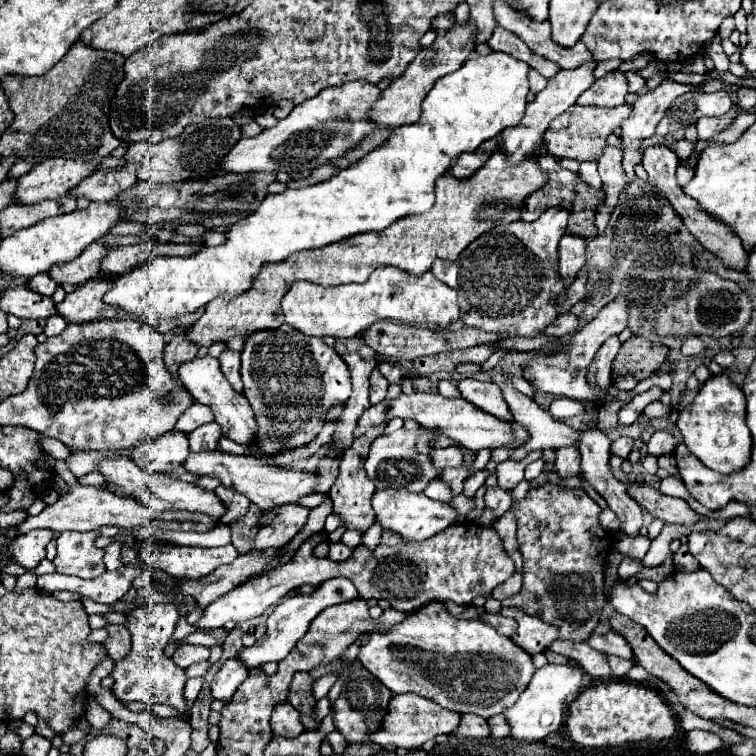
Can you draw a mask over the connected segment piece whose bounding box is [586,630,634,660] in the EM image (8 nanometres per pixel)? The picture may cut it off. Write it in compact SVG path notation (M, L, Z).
M610 630L608 634L590 634L590 638L586 640L586 644L588 646L592 646L592 648L596 648L598 652L602 652L602 654L614 654L614 656L620 656L620 658L628 658L628 660L632 660L634 656L632 656L632 650L630 650L630 644L622 638L622 634L618 634L618 632L614 632L614 630Z

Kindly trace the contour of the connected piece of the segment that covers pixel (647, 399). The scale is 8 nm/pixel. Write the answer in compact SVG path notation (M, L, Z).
M652 386L648 392L642 392L642 394L636 394L626 406L620 408L618 412L618 420L620 424L632 424L640 418L640 412L650 404L650 402L656 402L660 400L660 396L664 394L664 390L660 386Z

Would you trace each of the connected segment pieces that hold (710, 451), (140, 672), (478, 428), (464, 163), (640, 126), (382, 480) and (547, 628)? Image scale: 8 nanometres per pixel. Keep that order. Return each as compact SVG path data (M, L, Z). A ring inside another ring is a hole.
M726 374L708 378L698 390L694 402L678 412L676 426L684 438L684 444L714 472L730 474L742 470L750 462L752 438L744 422L746 398Z
M172 602L148 604L126 614L124 626L132 636L130 652L116 662L112 670L114 678L114 696L122 702L146 702L146 704L166 704L180 712L182 718L188 718L188 700L184 696L184 684L188 680L186 670L180 668L172 658L164 654L164 648L172 642L176 622L180 618L178 606Z
M414 392L410 396L400 394L398 398L394 398L390 402L390 410L388 410L388 418L402 418L402 420L416 420L420 426L424 428L438 428L440 434L456 440L460 446L466 446L470 450L482 450L482 448L502 448L502 446L510 446L512 442L512 426L514 422L506 422L500 420L480 408L476 408L474 404L462 400L462 398L444 398L438 392Z
M492 138L490 142L482 144L482 150L474 150L474 152L466 152L460 154L456 164L452 166L452 174L456 178L468 178L470 174L474 174L478 168L484 166L484 162L490 158L490 154L498 148L498 138Z
M670 78L662 80L656 88L642 94L634 104L632 116L622 124L622 140L626 144L624 148L624 170L628 176L628 182L634 178L634 166L642 162L642 152L638 152L640 140L650 138L656 132L658 122L670 108L670 104L690 88L674 82Z
M400 428L392 434L384 434L378 436L372 446L370 446L370 454L366 460L366 472L370 474L370 478L374 478L374 484L378 490L382 488L406 488L410 492L422 492L426 488L426 484L430 480L436 478L436 470L434 470L434 462L430 462L430 450L432 448L432 440L436 438L434 430L406 430Z
M502 608L502 616L510 616L518 622L518 630L514 632L512 640L524 648L528 654L544 652L554 640L558 640L558 628L538 620L536 616L526 616L526 612L518 608Z

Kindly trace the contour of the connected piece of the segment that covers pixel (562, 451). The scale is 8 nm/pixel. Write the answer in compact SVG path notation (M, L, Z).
M574 446L570 448L558 448L554 450L554 466L560 478L572 478L580 474L580 458L578 458L578 450Z

